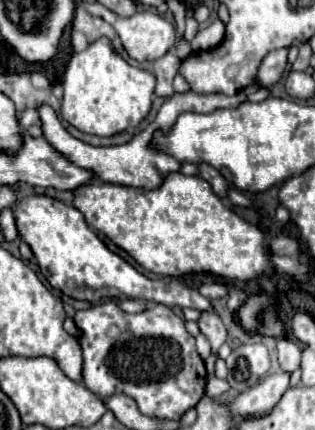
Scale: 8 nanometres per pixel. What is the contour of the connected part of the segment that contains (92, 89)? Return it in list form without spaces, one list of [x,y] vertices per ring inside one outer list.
[[[102,37],[88,45],[86,51],[72,55],[64,73],[62,117],[84,133],[112,137],[128,127],[138,127],[150,113],[154,85],[156,79],[152,73],[128,65],[120,55],[116,55],[110,39]]]

